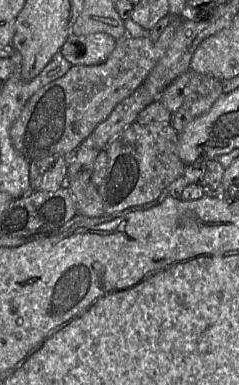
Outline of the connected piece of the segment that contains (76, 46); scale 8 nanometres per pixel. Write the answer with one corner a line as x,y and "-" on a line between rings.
71,33
61,46
60,52
72,65
98,65
108,58
115,46
116,40
106,33

